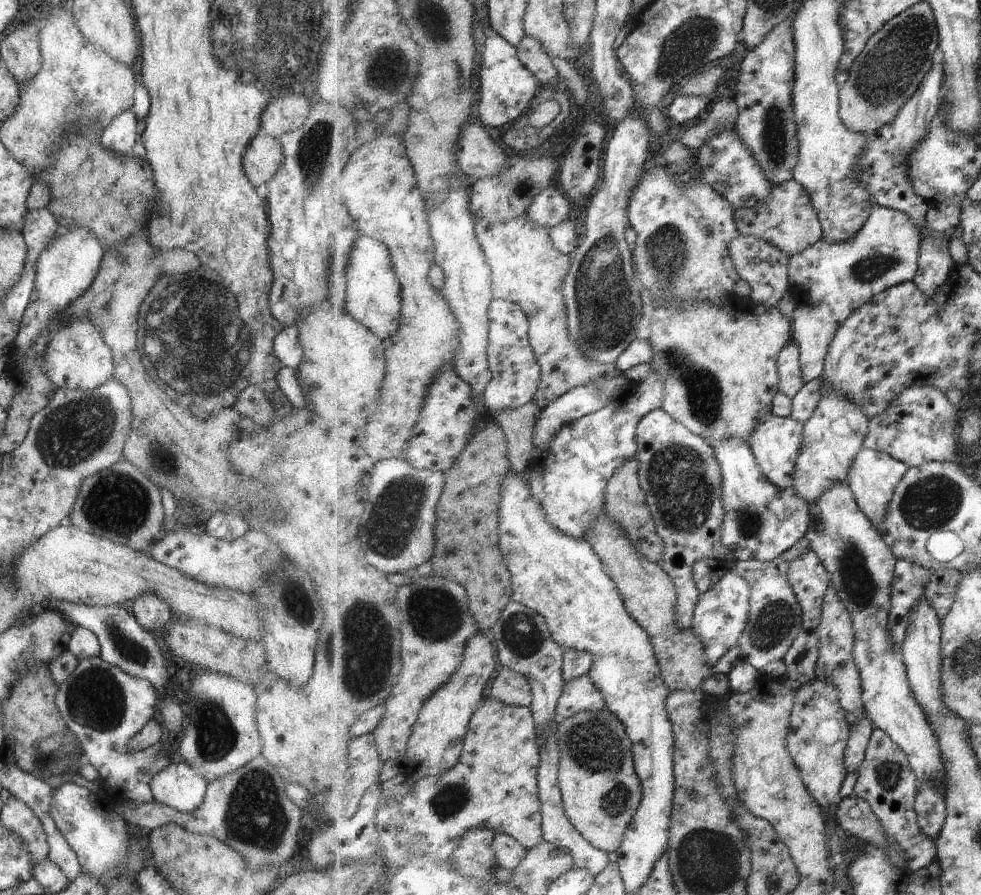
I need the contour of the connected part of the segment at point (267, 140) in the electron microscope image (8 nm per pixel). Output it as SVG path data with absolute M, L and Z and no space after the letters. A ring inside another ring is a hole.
M255 134L247 143L241 162L245 176L254 187L265 184L283 162L281 145L277 138Z

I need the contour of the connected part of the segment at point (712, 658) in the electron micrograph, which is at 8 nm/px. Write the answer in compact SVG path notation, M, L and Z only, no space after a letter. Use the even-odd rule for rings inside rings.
M735 571L727 573L713 589L702 593L694 612L691 630L702 640L706 650L705 658L715 666L731 649L738 646L742 634L750 622L750 582Z

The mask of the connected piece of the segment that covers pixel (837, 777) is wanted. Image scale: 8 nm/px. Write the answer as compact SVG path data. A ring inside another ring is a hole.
M819 677L803 685L794 696L794 709L790 716L788 749L802 772L802 779L821 807L822 814L835 816L841 798L839 792L845 782L846 750L850 740L851 724L846 719L847 712L839 704L840 696L835 683Z

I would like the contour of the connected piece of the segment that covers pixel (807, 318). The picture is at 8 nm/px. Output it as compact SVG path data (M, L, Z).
M874 204L874 212L871 213L856 240L852 239L841 244L819 241L801 254L790 258L789 284L791 284L791 288L797 288L799 292L807 292L803 302L797 303L792 316L793 342L800 348L803 380L806 383L823 378L830 346L833 344L834 338L838 336L840 326L851 315L857 313L866 302L877 297L878 294L914 280L919 272L918 262L921 247L921 228L910 217L900 210Z

